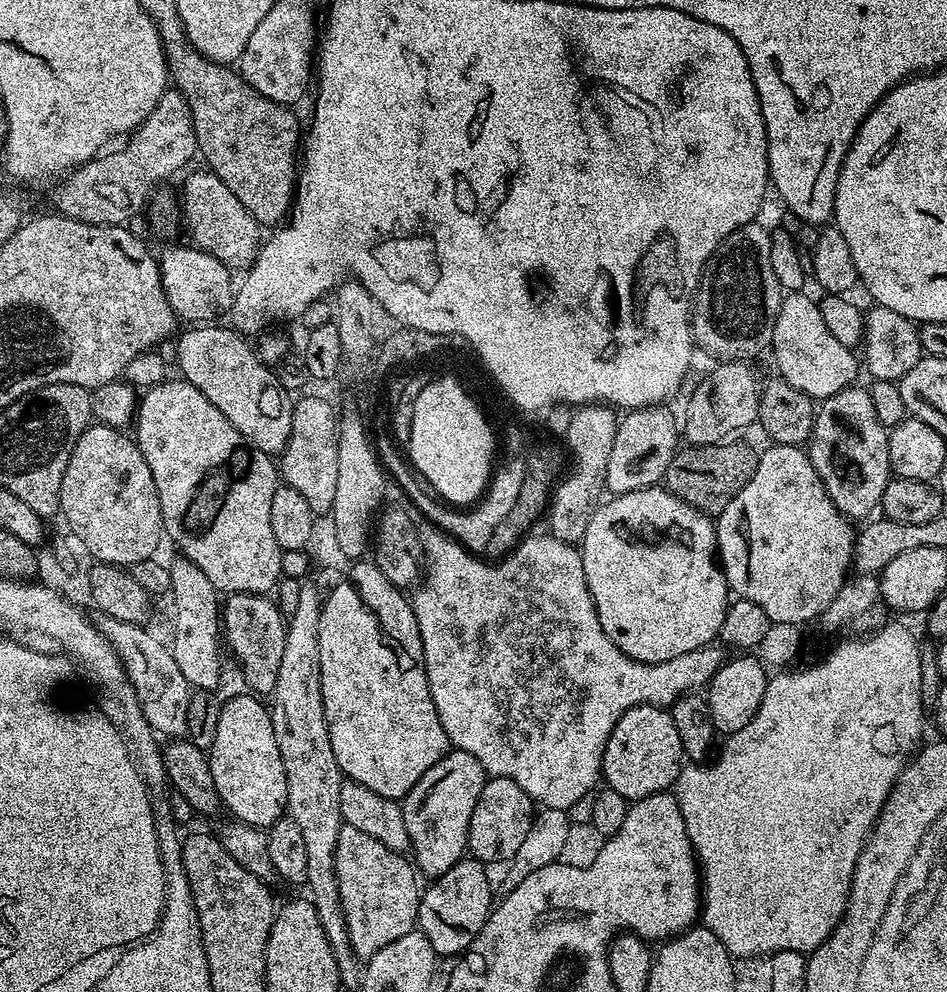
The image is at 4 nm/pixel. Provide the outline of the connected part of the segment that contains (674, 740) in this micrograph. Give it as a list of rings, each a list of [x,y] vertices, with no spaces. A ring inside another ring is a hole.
[[[649,704],[634,706],[618,718],[604,751],[602,780],[625,800],[635,802],[650,794],[669,791],[685,763],[684,747],[678,738],[671,711]]]

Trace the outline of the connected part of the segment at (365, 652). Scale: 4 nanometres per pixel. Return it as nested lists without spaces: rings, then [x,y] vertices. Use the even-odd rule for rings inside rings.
[[[356,562],[347,569],[346,575],[338,586],[334,586],[332,592],[327,593],[321,610],[321,624],[318,630],[318,647],[321,651],[321,692],[322,706],[325,708],[325,722],[328,727],[330,746],[333,747],[334,758],[337,766],[347,779],[358,782],[362,786],[374,790],[374,794],[382,794],[382,798],[390,798],[397,802],[403,801],[404,796],[450,750],[446,730],[442,730],[442,722],[438,718],[438,710],[434,710],[434,698],[430,698],[430,686],[426,678],[426,666],[424,665],[424,647],[422,646],[422,634],[418,634],[418,622],[414,618],[409,597],[401,589],[396,588],[378,570],[375,562]]]

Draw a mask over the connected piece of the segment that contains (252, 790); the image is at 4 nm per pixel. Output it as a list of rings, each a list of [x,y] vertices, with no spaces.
[[[255,695],[248,696],[232,696],[229,700],[225,699],[220,705],[220,713],[218,714],[218,731],[214,734],[214,742],[211,748],[207,749],[208,761],[210,762],[210,774],[214,774],[214,786],[220,795],[220,803],[226,809],[229,808],[231,815],[237,820],[241,820],[243,824],[249,824],[255,828],[263,828],[265,830],[271,828],[274,821],[285,815],[287,804],[287,780],[286,771],[283,766],[282,756],[279,753],[278,738],[274,738],[274,726],[272,725],[272,714],[267,703],[264,704],[263,699],[257,698]]]

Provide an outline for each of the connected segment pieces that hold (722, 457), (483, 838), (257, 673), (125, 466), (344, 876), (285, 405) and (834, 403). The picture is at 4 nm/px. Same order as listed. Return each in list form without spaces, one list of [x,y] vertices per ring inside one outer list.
[[[725,442],[723,444],[707,444],[706,446],[688,446],[677,451],[676,457],[670,462],[666,470],[663,483],[669,492],[673,492],[682,502],[694,506],[698,511],[715,518],[720,515],[723,508],[750,482],[750,478],[756,469],[758,459],[757,449],[752,449],[748,444],[732,444],[736,442]]]
[[[494,776],[485,779],[482,794],[478,794],[478,806],[474,806],[474,814],[470,818],[470,830],[468,831],[468,852],[477,860],[481,860],[486,866],[492,864],[503,865],[512,861],[518,848],[525,841],[529,833],[534,817],[534,801],[518,786],[518,782],[510,782],[510,778]]]
[[[233,592],[231,595],[227,597],[223,601],[222,604],[222,636],[223,639],[226,641],[227,647],[228,644],[230,647],[232,647],[232,652],[234,655],[236,655],[236,660],[238,663],[240,663],[240,672],[242,675],[244,675],[244,680],[246,683],[249,684],[251,691],[256,694],[264,694],[260,692],[268,692],[267,694],[275,693],[276,691],[276,683],[278,682],[278,668],[281,665],[282,661],[282,652],[283,652],[283,644],[286,642],[286,636],[287,636],[287,623],[286,623],[286,616],[285,613],[280,613],[280,608],[278,605],[275,604],[274,601],[272,601],[273,597],[268,594],[246,594],[245,592]]]
[[[96,422],[84,431],[82,438],[78,438],[70,454],[70,462],[66,462],[66,474],[62,474],[60,512],[69,530],[88,547],[93,561],[130,566],[134,562],[153,559],[159,553],[156,551],[160,548],[160,536],[162,540],[165,531],[150,466],[146,466],[146,458],[142,458],[135,439],[131,435],[123,435],[126,434],[121,429]]]
[[[344,826],[338,834],[336,874],[338,894],[341,896],[342,914],[345,915],[350,946],[359,958],[378,954],[382,946],[390,946],[390,942],[398,942],[402,934],[410,934],[417,927],[422,884],[416,881],[417,869],[407,855],[382,846],[378,838],[370,838],[370,834],[362,834],[362,830]]]
[[[192,326],[189,332],[179,333],[180,341],[176,344],[176,364],[180,367],[179,375],[188,381],[190,386],[202,390],[222,414],[246,438],[250,446],[262,450],[267,456],[279,457],[284,447],[290,442],[290,426],[292,425],[292,405],[294,403],[289,389],[280,385],[279,375],[269,365],[263,364],[255,347],[245,337],[241,336],[235,328],[210,328],[214,326]]]
[[[867,387],[843,388],[815,409],[812,435],[806,444],[808,461],[814,466],[818,478],[822,478],[830,502],[834,502],[836,509],[849,521],[863,521],[880,507],[882,490],[886,490],[892,476],[888,434],[889,429],[878,422],[878,413],[874,411],[874,402],[870,402]]]

